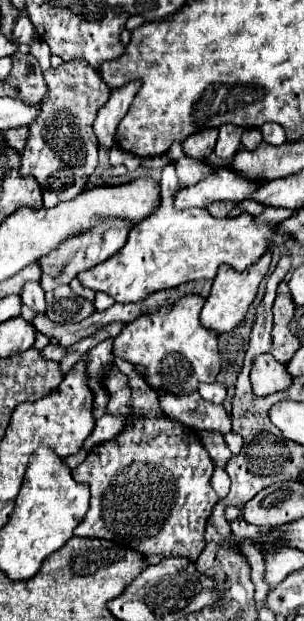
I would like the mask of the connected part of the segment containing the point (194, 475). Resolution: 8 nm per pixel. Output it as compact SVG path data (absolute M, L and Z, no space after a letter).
M115 367L105 381L105 387L111 395L107 405L107 413L113 415L131 415L129 425L111 441L105 441L89 451L87 459L73 469L73 479L83 481L91 487L91 509L73 531L77 537L97 537L111 539L123 545L129 545L145 555L161 553L165 557L187 557L195 561L205 547L203 531L205 523L211 515L213 505L219 501L219 495L211 489L209 479L213 475L213 461L209 453L199 443L199 435L193 429L187 429L183 423L173 419L145 419L139 417L133 409L129 397L131 389L127 385L127 377Z

